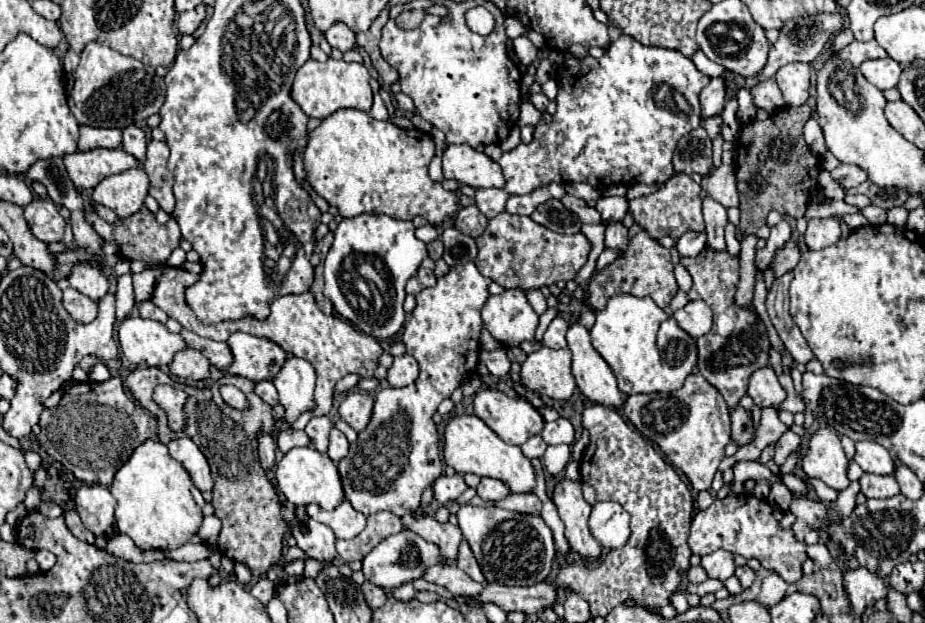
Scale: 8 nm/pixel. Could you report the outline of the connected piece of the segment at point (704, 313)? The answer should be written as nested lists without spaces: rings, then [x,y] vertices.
[[[703,300],[687,302],[687,306],[673,312],[673,318],[693,338],[707,334],[711,330],[711,324],[713,324],[713,312]]]

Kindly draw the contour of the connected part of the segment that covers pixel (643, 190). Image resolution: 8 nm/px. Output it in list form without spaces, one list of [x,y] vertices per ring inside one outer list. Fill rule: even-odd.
[[[633,184],[633,186],[629,188],[629,192],[627,192],[627,198],[629,198],[629,200],[631,200],[631,198],[639,198],[639,196],[651,194],[651,192],[659,190],[659,188],[663,188],[663,184],[653,184],[653,186],[647,186],[647,184]]]

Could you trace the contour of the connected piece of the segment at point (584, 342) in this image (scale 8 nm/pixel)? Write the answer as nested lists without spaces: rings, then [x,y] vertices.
[[[571,324],[567,332],[569,350],[573,354],[573,376],[579,390],[597,404],[621,408],[623,394],[617,388],[617,378],[601,354],[593,348],[589,330],[581,324]]]

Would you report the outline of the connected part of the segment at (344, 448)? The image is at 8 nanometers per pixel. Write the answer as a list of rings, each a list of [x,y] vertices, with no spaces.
[[[337,428],[331,430],[331,438],[329,438],[329,452],[327,456],[337,464],[341,458],[345,458],[349,452],[349,442],[345,438],[343,432],[339,432]]]

